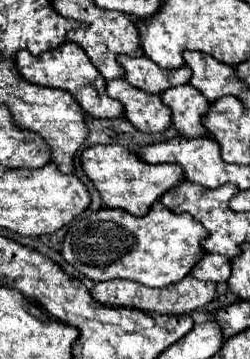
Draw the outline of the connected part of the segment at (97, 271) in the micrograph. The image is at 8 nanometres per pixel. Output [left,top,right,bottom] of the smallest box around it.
[29,201,207,287]

